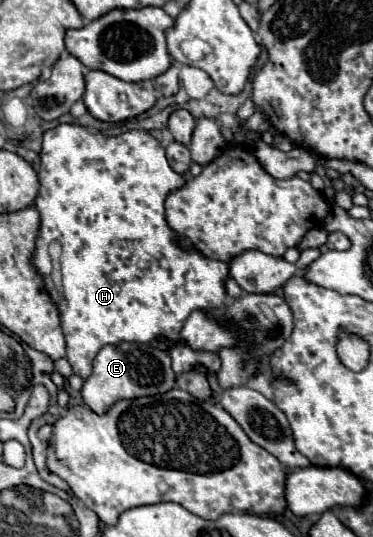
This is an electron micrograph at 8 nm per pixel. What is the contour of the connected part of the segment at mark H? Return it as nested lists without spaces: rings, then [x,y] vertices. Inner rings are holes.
[[[60,124],[44,134],[40,158],[40,192],[36,198],[40,230],[36,236],[36,250],[30,256],[30,264],[34,266],[36,274],[42,276],[42,288],[46,288],[60,312],[62,330],[68,338],[66,360],[70,362],[74,374],[86,380],[92,374],[94,356],[106,344],[144,344],[158,336],[164,336],[170,342],[178,342],[180,328],[194,310],[218,314],[226,308],[228,294],[224,284],[230,276],[228,264],[208,260],[198,252],[170,248],[176,244],[176,234],[164,220],[164,200],[168,192],[184,184],[184,176],[168,166],[164,148],[156,138],[144,130],[106,136],[78,124]],[[54,240],[62,244],[58,258],[58,280],[54,280],[54,262],[48,254],[48,244]]]

